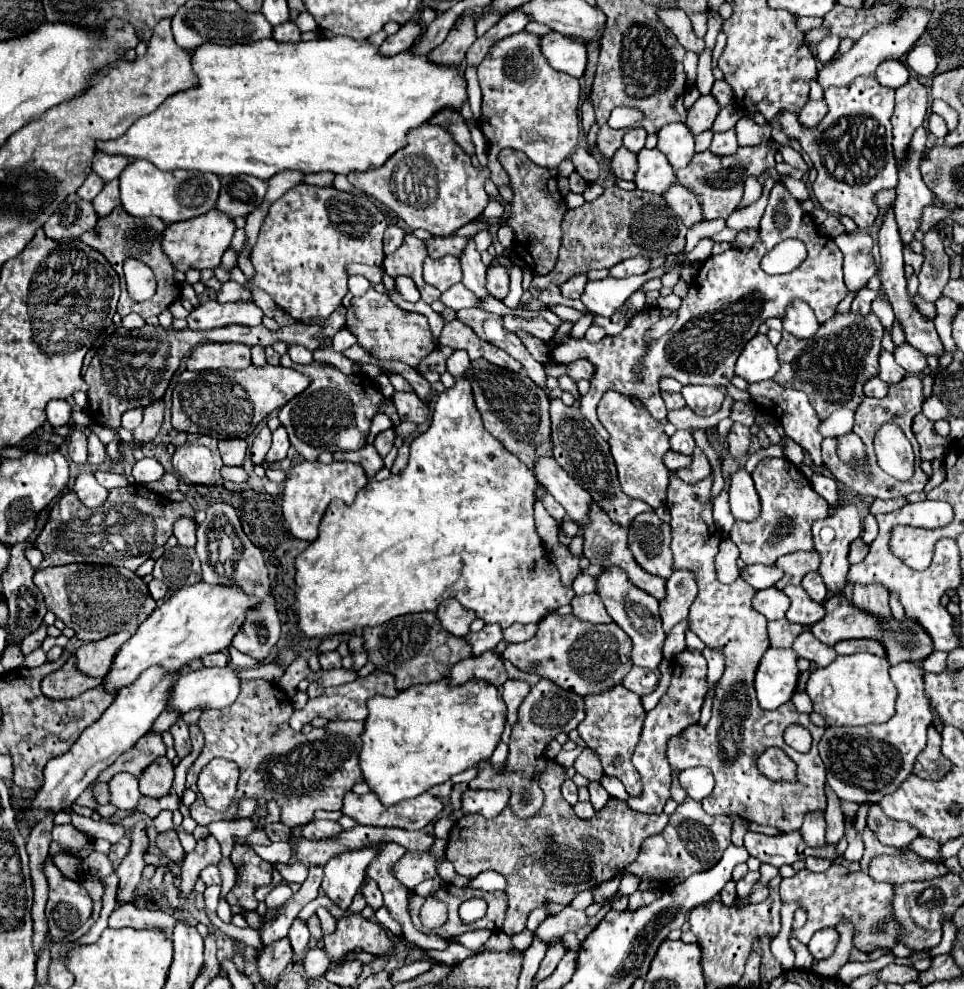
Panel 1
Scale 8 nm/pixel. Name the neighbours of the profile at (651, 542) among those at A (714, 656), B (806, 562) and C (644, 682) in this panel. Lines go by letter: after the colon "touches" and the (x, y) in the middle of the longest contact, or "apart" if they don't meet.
A: apart
B: apart
C: apart

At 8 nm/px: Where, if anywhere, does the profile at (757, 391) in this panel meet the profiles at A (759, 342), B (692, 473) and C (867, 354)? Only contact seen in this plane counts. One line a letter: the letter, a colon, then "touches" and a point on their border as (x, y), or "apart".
A: touches (761, 380)
B: apart
C: touches (802, 392)

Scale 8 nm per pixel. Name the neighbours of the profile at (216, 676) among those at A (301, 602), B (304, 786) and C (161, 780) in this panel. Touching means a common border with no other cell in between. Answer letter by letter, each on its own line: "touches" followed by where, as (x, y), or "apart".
A: apart
B: touches (229, 704)
C: apart

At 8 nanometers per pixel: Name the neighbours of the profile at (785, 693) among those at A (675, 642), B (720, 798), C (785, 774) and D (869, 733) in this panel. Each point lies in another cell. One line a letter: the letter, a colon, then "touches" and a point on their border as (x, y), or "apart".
A: apart
B: touches (755, 690)
C: apart
D: apart

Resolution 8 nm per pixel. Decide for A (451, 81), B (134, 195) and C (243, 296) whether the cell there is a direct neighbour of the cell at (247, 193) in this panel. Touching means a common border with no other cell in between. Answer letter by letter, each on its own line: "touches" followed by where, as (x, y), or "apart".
A: touches (245, 174)
B: touches (218, 193)
C: apart

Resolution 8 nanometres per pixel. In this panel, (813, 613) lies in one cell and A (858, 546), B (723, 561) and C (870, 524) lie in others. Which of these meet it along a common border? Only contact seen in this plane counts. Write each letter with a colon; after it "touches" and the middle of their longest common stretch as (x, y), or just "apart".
A: apart
B: apart
C: apart

